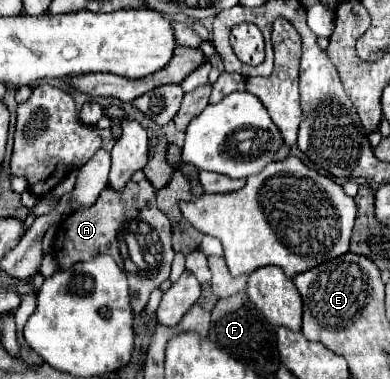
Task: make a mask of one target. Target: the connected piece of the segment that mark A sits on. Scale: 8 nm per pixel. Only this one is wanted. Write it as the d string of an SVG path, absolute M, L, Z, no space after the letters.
M143 179L139 183L127 183L121 191L107 185L91 207L79 207L69 217L65 217L57 231L55 253L61 269L69 269L73 263L89 261L95 253L109 253L121 269L125 269L125 259L121 257L121 239L127 243L129 259L137 265L137 271L129 271L129 297L135 315L143 311L149 301L149 293L169 279L173 245L171 245L171 225L167 217L159 211L155 203L153 185Z

